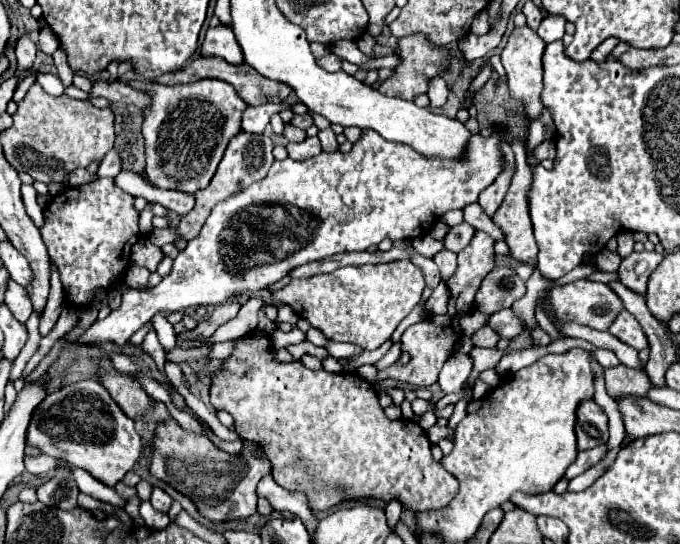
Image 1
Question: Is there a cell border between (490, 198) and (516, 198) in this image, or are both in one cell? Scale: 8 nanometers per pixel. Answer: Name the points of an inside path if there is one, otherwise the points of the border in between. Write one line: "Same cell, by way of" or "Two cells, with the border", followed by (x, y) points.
Two cells, with the border (491, 217), (494, 216), (496, 210), (502, 205), (514, 175), (515, 154), (511, 143)

